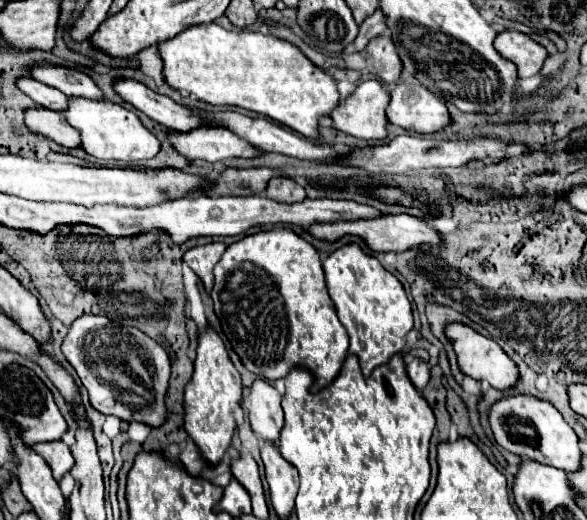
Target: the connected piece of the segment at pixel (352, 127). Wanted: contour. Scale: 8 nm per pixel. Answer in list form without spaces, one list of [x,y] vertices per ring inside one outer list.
[[[365,80],[357,86],[357,90],[343,100],[333,112],[331,112],[331,120],[333,126],[345,134],[363,138],[363,140],[383,140],[387,138],[387,104],[389,104],[389,92],[385,90],[385,86],[379,80]]]

